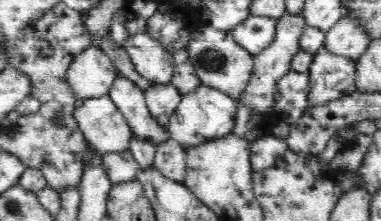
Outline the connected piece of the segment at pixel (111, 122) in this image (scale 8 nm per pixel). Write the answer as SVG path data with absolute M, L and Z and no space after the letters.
M108 95L79 100L74 116L86 141L102 153L130 148L129 126Z

